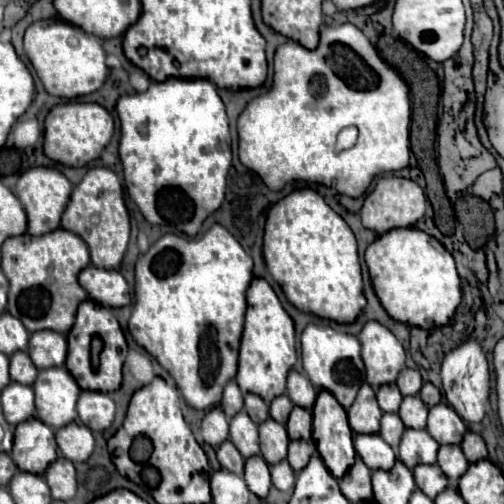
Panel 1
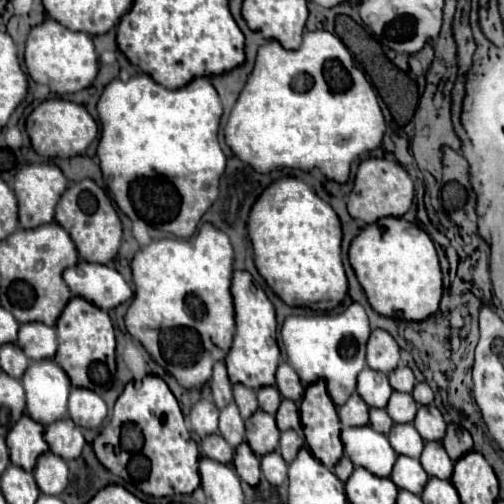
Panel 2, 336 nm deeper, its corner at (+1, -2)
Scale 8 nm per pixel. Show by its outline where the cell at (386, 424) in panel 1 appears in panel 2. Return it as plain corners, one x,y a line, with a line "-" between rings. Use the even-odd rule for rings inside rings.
371,408
369,412
369,426
375,430
375,432
381,432
381,434
389,434
389,430
393,428
393,420
389,418
389,414
381,408

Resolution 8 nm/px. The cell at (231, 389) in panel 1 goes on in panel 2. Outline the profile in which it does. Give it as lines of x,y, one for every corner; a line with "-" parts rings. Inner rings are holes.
223,362
215,364
213,378
211,378
209,386
211,386
211,394
213,394
213,400
215,400
217,408
223,410
233,400
233,386
231,386
231,382
227,378
227,370
225,370

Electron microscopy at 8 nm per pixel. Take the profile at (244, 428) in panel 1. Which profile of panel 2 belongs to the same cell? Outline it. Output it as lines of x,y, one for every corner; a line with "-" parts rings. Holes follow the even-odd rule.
231,402
227,408
221,410
219,432
227,440
227,444
231,444
231,448
237,448
241,442
245,442
245,422
235,402

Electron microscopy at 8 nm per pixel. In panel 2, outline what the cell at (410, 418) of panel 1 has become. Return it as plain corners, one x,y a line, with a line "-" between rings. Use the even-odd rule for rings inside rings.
393,392
389,398
389,404
387,404
387,412
393,418
393,422
407,424
407,422
413,422
413,418
417,414
417,404
411,394

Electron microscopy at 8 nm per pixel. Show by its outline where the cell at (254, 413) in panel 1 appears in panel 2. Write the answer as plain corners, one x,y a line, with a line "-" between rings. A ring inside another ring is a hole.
235,384
235,386
233,386
233,398
235,398
235,404
239,406
239,412
241,412
243,420
251,418
251,416
259,410
255,390
243,388
243,384

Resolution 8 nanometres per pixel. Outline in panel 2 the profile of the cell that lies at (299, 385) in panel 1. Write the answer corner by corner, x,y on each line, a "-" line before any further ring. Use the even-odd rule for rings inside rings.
287,362
279,364
279,368
277,368
277,388
283,398
289,398
293,402
301,402
303,392
305,392
297,372

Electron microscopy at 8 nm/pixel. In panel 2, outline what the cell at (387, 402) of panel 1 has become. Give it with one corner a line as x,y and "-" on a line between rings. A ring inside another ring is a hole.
365,366
357,380
357,392
359,392
359,396
363,396
363,400
367,400
369,406
385,408
393,394
393,388
387,380
387,374
375,372

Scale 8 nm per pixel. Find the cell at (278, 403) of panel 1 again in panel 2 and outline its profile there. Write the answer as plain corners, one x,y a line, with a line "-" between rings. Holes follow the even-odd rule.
271,386
271,388
261,388
261,390
257,392
257,400
259,400
259,408
261,408
261,410
265,410
265,412
271,414
271,416
275,416
275,412
277,412
277,408
279,408
279,404
281,404
281,394
279,394
279,390
277,390
275,386

